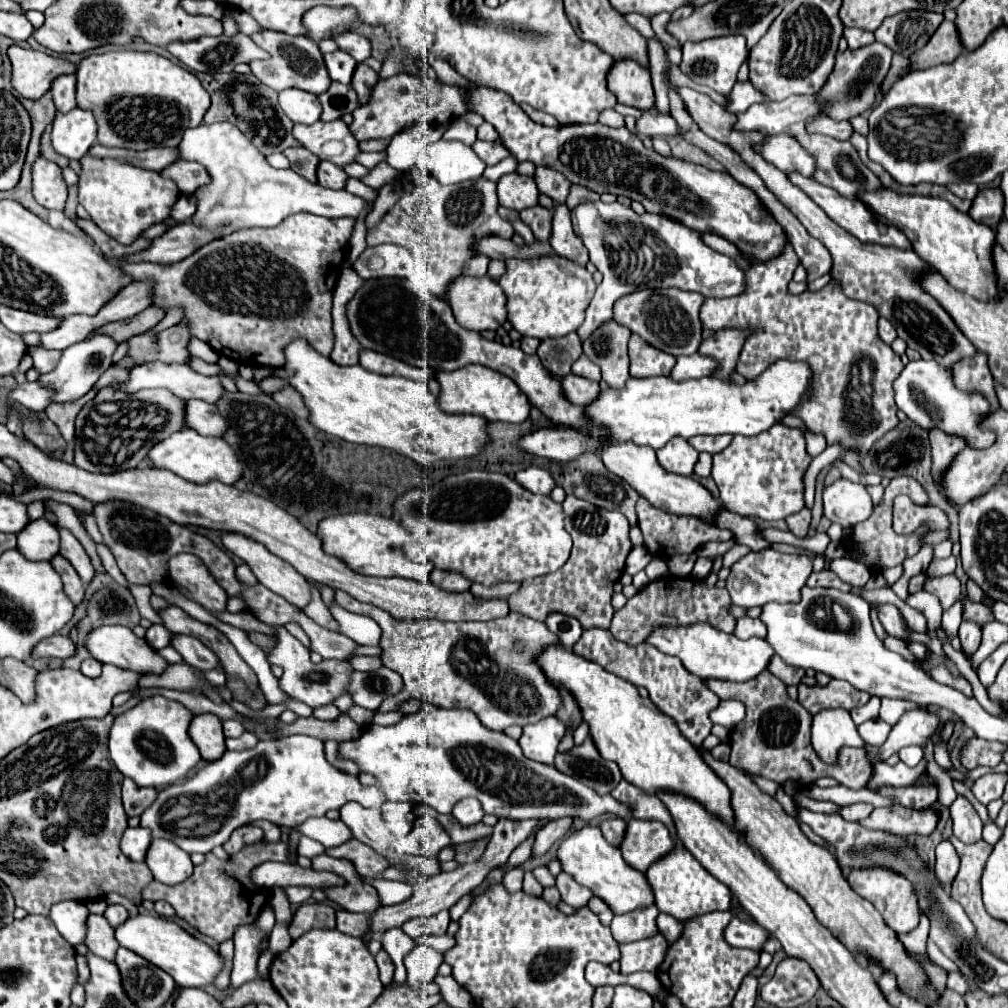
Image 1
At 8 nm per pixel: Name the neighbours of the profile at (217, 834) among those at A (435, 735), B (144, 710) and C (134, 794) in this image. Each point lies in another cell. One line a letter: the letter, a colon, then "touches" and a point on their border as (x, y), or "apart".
A: touches (379, 790)
B: touches (179, 781)
C: touches (150, 804)

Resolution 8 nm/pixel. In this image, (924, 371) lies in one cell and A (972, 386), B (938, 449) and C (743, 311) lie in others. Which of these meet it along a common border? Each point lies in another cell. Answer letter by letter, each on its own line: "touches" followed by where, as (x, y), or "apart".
A: touches (970, 393)
B: touches (949, 433)
C: touches (892, 389)

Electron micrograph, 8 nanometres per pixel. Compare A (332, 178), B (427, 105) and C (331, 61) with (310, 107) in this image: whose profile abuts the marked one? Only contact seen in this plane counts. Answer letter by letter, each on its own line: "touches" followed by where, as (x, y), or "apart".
A: apart
B: apart
C: apart

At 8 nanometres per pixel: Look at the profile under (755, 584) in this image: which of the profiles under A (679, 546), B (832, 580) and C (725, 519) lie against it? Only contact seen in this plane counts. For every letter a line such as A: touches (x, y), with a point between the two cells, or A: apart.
A: apart
B: touches (807, 578)
C: touches (760, 550)

